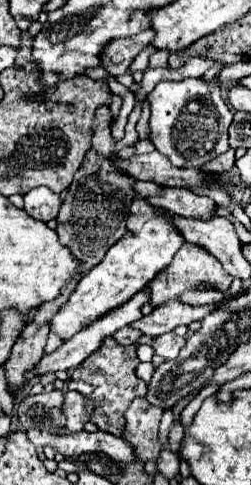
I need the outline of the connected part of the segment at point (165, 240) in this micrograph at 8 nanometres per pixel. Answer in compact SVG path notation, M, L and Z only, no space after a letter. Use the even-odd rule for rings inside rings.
M135 198L127 216L127 234L107 250L101 264L97 264L79 280L69 302L53 316L51 330L57 332L63 340L69 340L79 330L105 316L109 310L129 302L145 284L149 284L153 276L161 272L185 244L179 230L171 226L171 216L171 212L165 212L161 216L159 210L149 202L145 202L143 198Z

